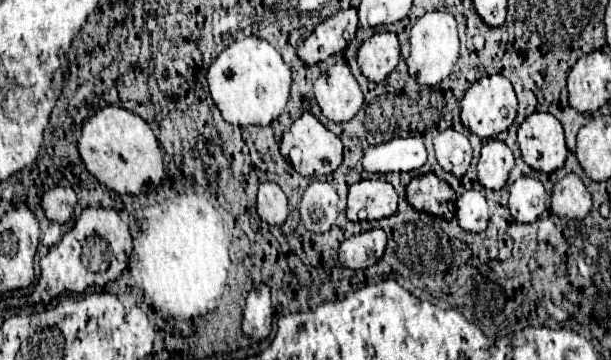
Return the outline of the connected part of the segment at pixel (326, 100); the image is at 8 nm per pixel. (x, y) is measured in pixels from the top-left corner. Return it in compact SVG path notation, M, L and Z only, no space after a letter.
M343 63L331 65L315 81L315 101L327 119L335 123L347 123L361 109L363 93L349 67Z

